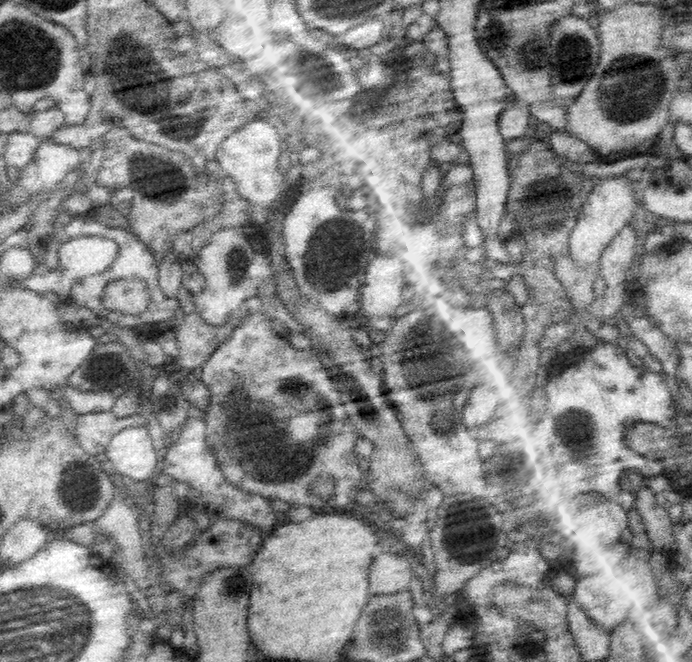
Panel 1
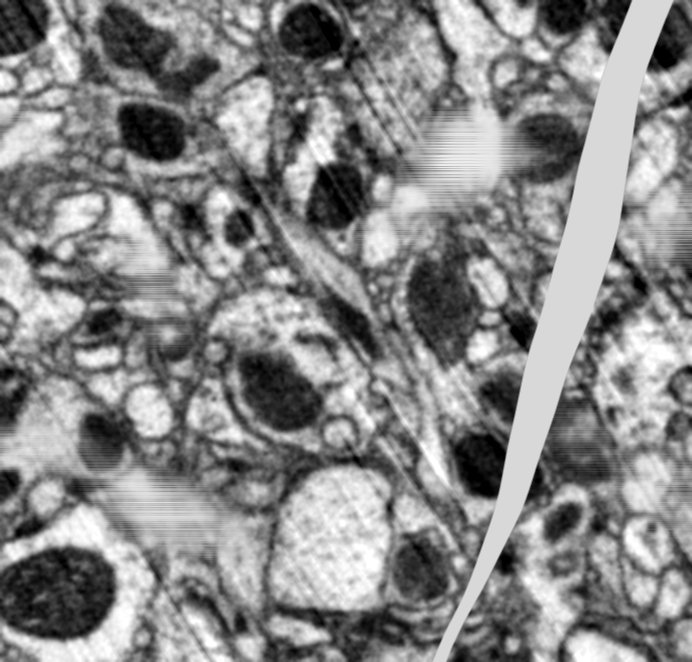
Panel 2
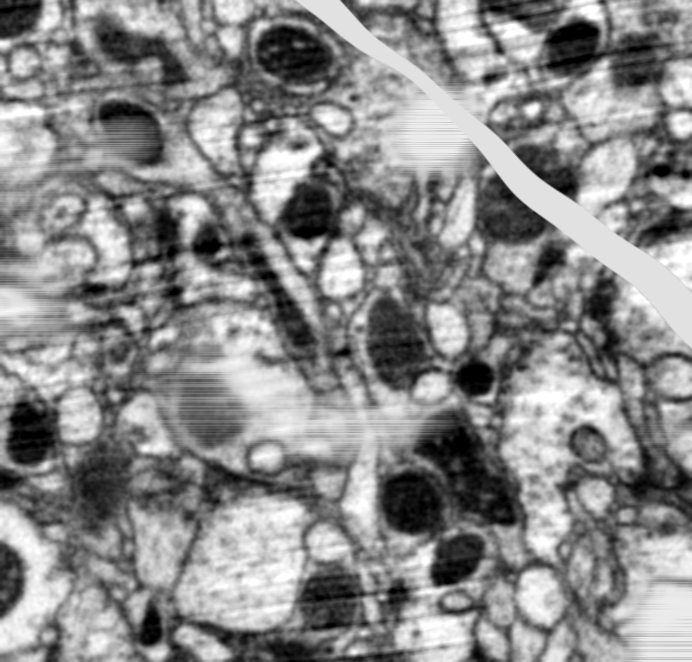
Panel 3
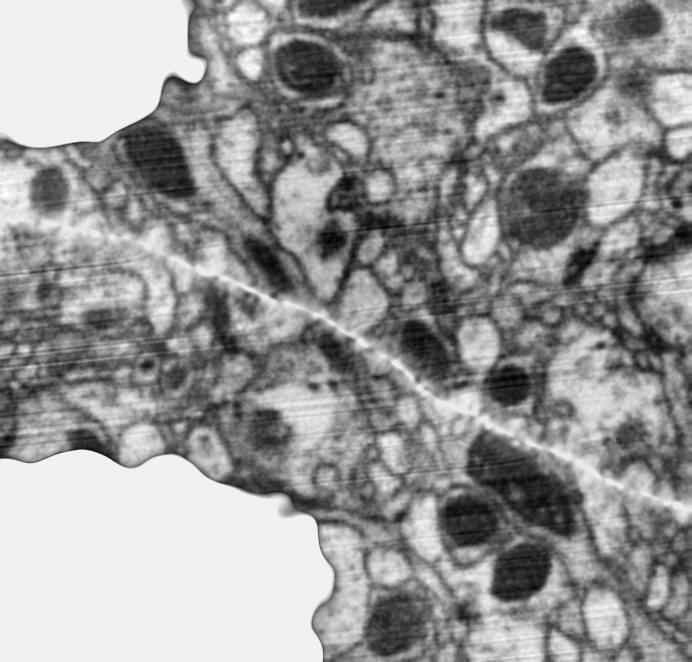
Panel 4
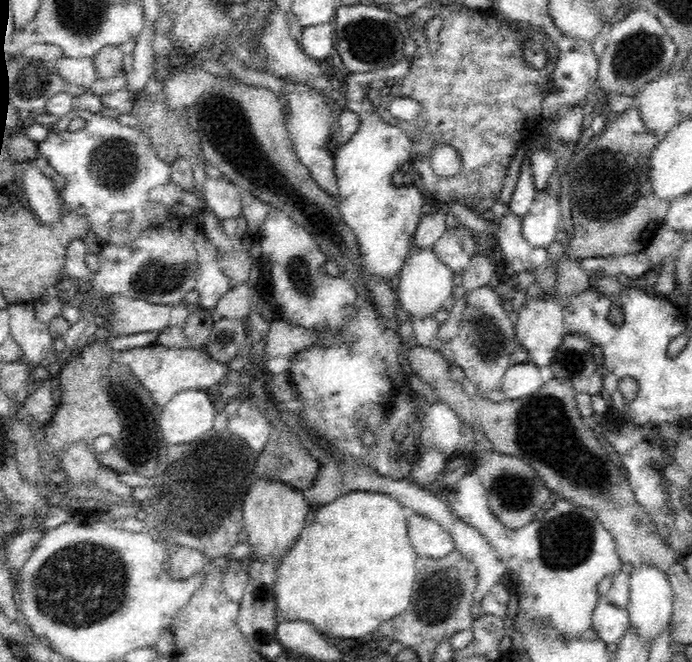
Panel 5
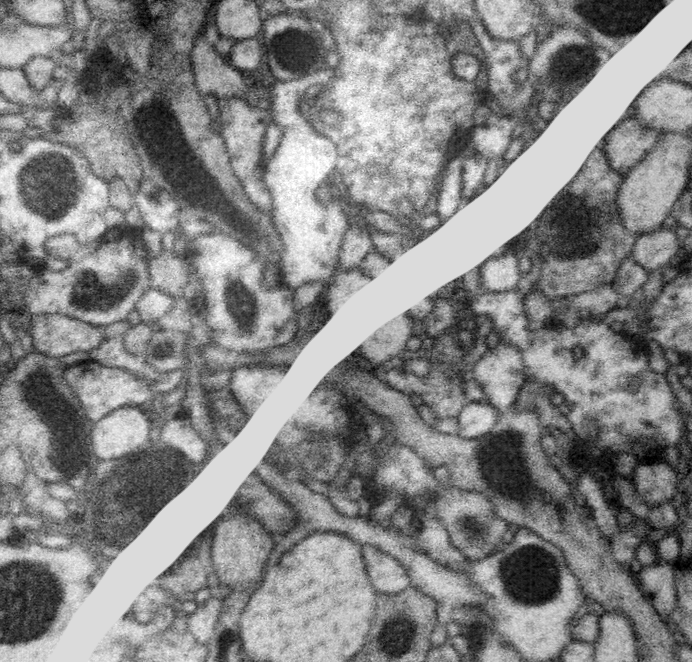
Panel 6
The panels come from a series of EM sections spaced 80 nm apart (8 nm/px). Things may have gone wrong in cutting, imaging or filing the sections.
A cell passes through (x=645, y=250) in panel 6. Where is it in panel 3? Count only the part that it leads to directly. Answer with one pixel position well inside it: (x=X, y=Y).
(x=578, y=255)

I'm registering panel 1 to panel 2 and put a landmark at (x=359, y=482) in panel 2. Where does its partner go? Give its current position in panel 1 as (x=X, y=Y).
(x=339, y=535)

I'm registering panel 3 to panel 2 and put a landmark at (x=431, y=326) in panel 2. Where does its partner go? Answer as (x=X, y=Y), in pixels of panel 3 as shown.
(x=384, y=360)

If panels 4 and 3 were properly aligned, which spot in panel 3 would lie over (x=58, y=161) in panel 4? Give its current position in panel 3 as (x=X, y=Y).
(x=38, y=124)

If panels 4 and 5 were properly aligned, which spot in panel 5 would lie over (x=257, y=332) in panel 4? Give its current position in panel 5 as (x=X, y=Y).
(x=303, y=301)

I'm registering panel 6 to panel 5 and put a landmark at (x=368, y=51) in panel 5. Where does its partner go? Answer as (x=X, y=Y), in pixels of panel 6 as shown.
(x=295, y=63)

